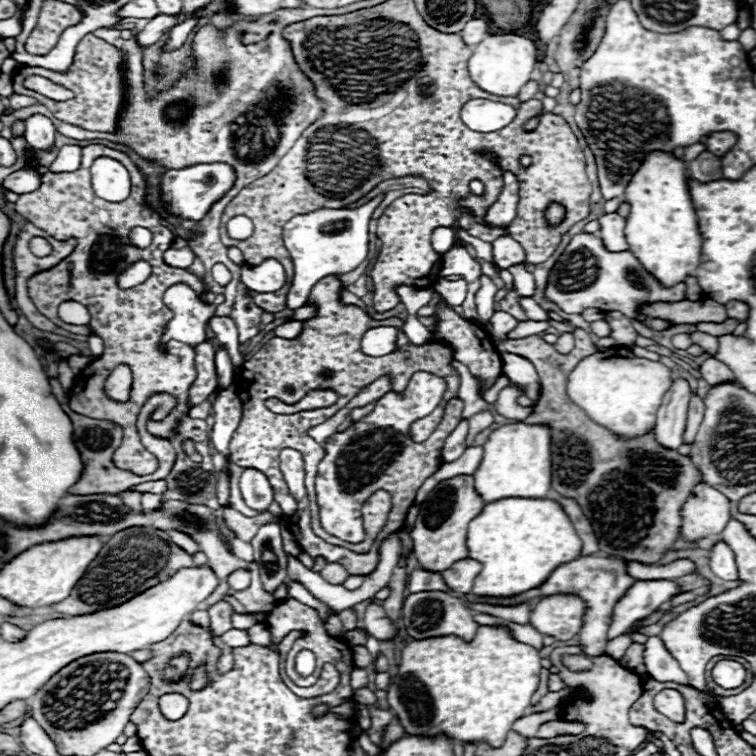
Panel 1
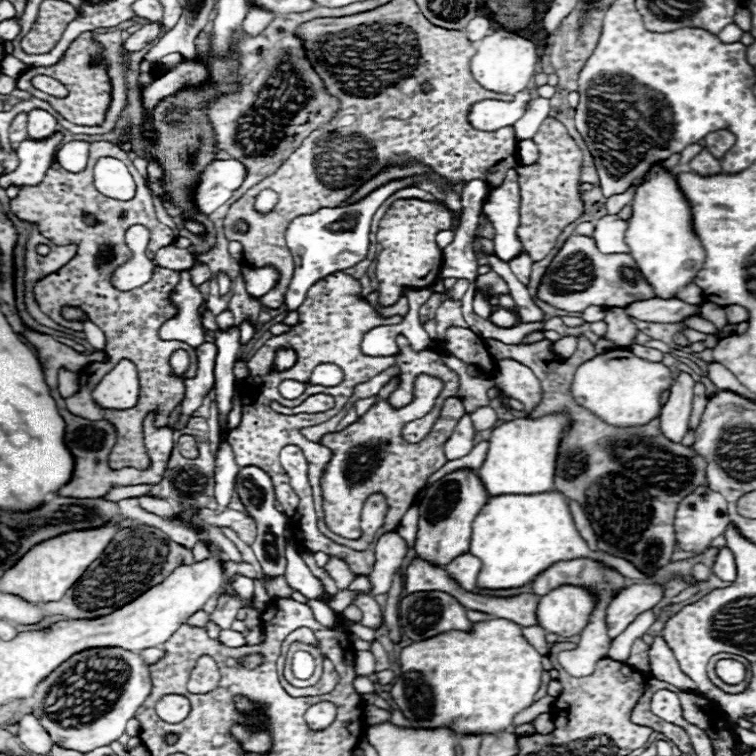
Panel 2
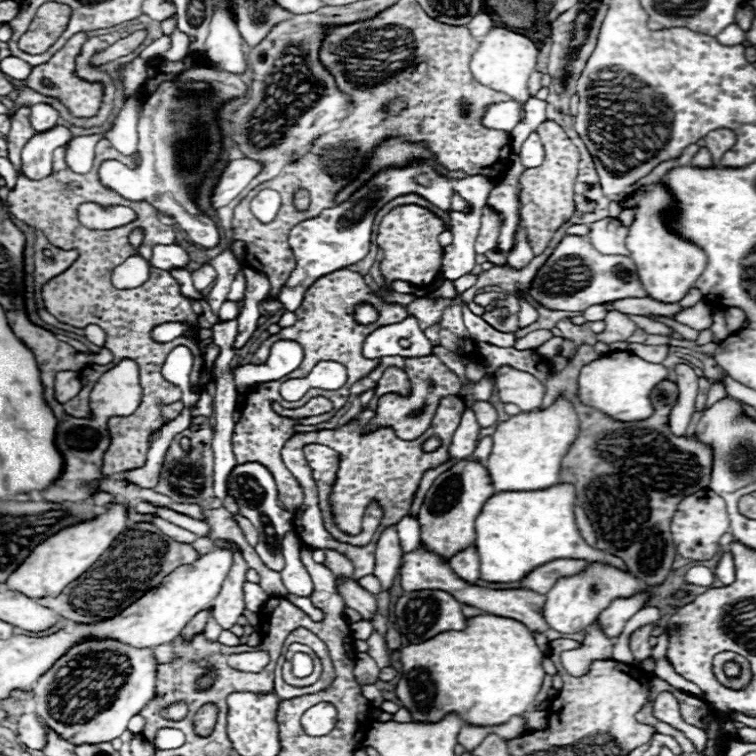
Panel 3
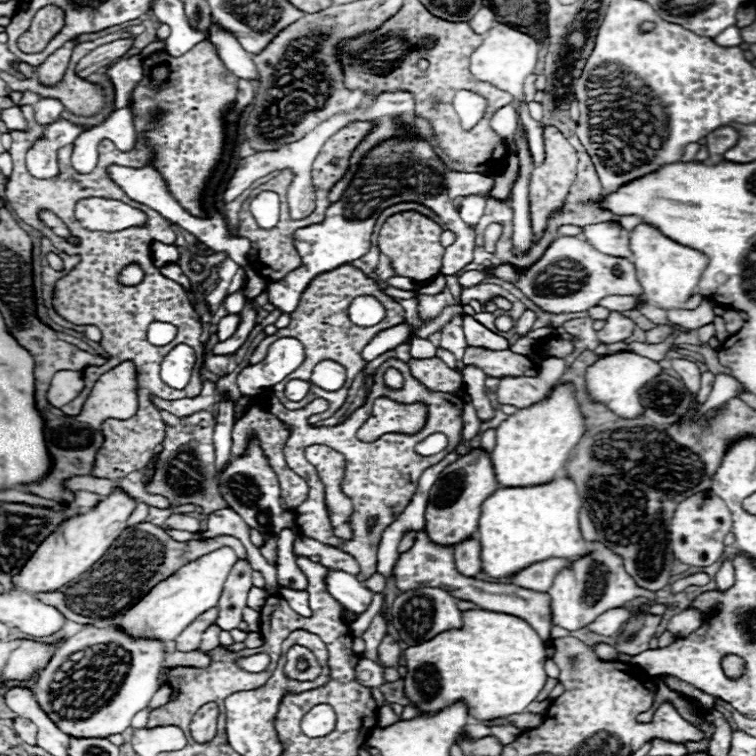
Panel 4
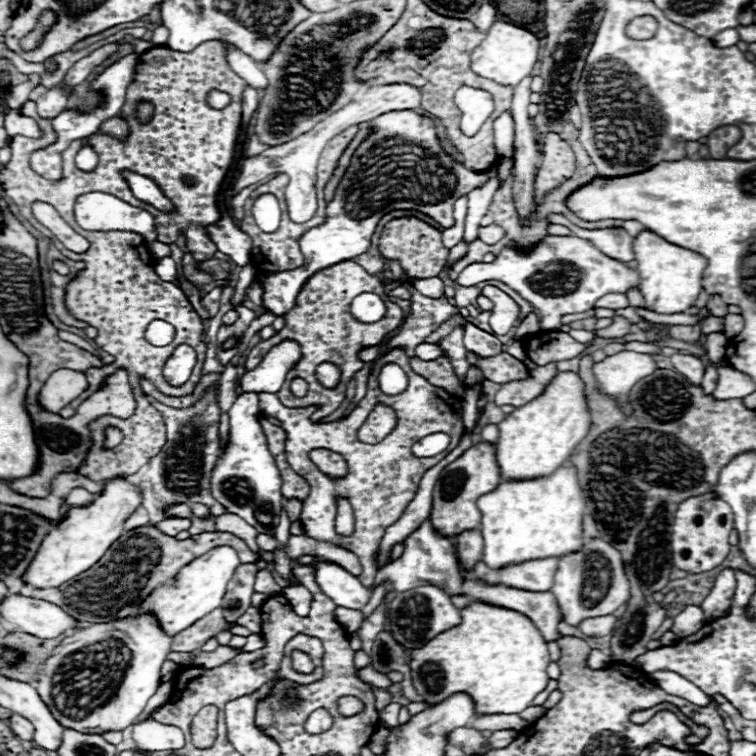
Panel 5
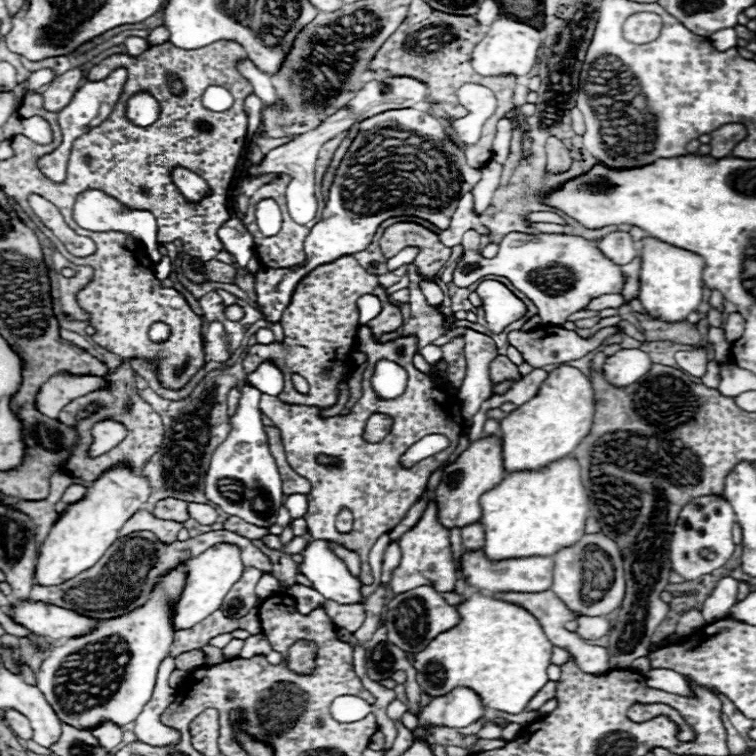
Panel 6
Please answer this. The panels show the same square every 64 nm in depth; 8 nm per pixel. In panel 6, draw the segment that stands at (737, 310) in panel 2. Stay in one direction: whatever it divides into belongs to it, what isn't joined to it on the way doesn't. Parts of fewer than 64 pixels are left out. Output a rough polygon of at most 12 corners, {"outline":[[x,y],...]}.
{"outline":[[728,314],[722,324],[726,340],[732,344],[744,332],[744,318]]}

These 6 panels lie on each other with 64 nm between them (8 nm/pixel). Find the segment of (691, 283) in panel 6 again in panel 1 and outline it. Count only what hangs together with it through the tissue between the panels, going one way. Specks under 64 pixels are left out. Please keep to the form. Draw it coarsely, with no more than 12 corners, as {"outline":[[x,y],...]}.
{"outline":[[652,152],[624,192],[630,252],[664,288],[694,276],[684,170]]}

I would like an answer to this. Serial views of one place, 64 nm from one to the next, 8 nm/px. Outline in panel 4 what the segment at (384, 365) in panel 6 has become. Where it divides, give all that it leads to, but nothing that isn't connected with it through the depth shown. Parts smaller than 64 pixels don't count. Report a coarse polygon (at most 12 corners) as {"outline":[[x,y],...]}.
{"outline":[[388,368],[384,384],[392,390],[404,386],[400,370]]}

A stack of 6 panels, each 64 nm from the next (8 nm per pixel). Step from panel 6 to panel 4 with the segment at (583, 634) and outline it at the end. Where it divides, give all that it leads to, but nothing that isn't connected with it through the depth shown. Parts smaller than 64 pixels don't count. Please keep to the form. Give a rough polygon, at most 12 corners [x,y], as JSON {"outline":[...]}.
{"outline":[[630,610],[604,612],[586,628],[600,636],[614,636],[628,620]]}

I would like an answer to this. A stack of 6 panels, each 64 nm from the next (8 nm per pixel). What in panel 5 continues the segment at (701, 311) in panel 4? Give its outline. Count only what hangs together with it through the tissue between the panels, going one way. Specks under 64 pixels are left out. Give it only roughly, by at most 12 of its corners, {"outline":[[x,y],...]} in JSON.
{"outline":[[635,308],[652,323],[669,325],[698,324],[698,316],[687,313],[658,314]]}

